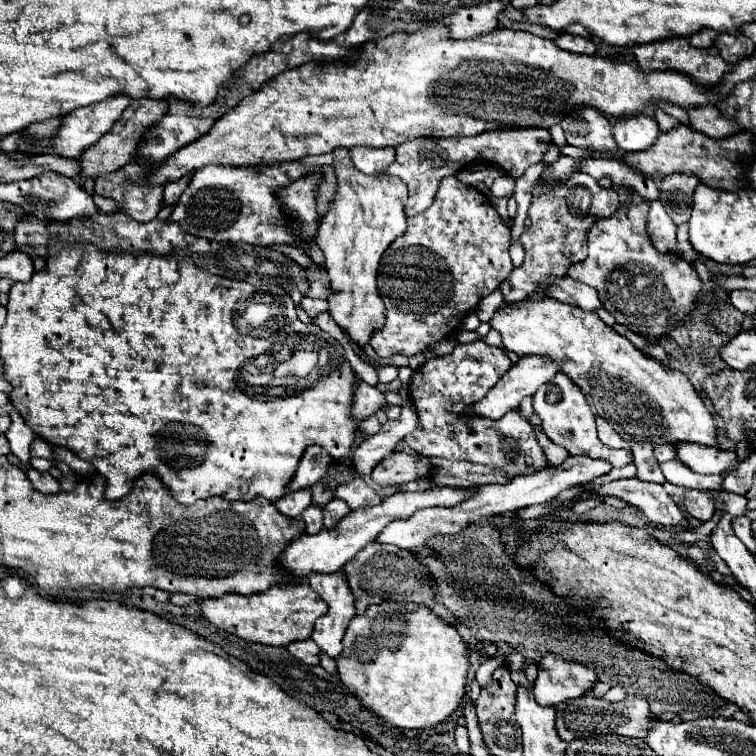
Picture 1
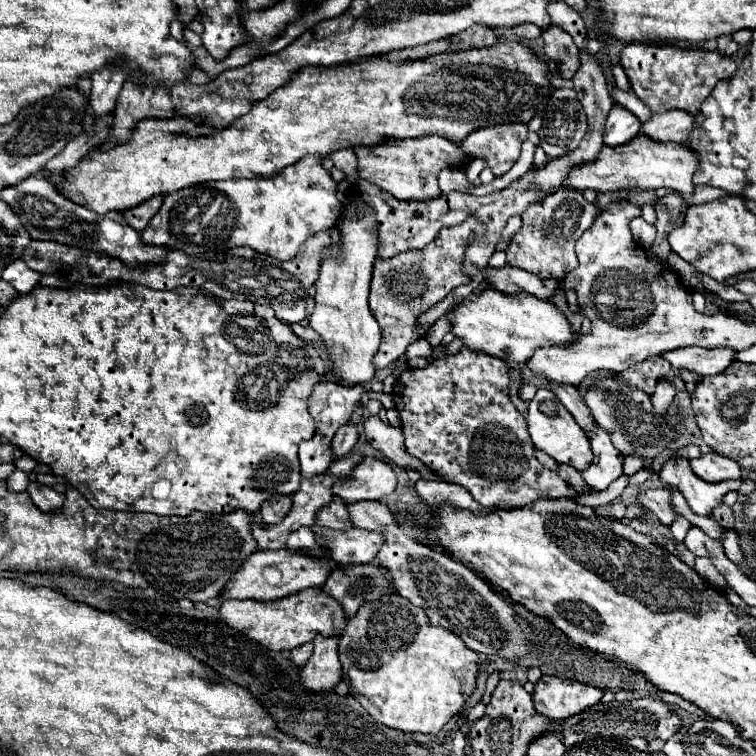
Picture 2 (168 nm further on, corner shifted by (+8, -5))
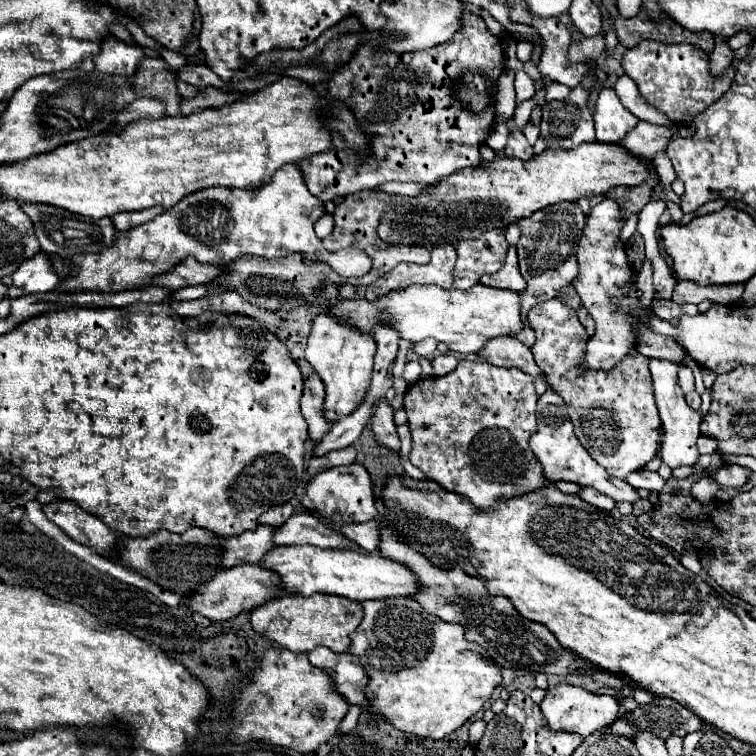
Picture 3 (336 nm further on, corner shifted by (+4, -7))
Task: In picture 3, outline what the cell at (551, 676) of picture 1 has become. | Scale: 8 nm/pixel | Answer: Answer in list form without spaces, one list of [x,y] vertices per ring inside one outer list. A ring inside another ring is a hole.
[[[558,684],[554,688],[548,688],[540,708],[552,730],[576,732],[580,736],[602,732],[620,714],[616,698],[606,696],[606,694],[594,694],[594,692],[588,692],[588,690],[584,690],[580,686],[572,686],[572,684]]]

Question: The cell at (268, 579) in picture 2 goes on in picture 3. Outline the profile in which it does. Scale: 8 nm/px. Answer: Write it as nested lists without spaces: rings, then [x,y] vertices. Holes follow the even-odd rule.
[[[238,564],[236,568],[226,568],[224,572],[220,570],[210,584],[202,586],[192,598],[188,598],[188,606],[192,612],[200,612],[210,620],[220,622],[234,618],[238,612],[250,612],[256,606],[262,606],[266,600],[284,594],[288,596],[288,592],[280,588],[280,576],[276,576],[276,572],[272,572],[270,568],[264,568],[260,564]]]

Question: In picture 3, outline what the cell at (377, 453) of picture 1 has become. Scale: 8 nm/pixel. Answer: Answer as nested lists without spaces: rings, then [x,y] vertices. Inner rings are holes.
[[[260,524],[252,532],[242,532],[240,536],[228,538],[224,542],[224,556],[222,556],[224,568],[232,568],[242,562],[250,562],[250,564],[262,562],[262,558],[276,546],[272,540],[274,532],[276,528],[268,528]]]

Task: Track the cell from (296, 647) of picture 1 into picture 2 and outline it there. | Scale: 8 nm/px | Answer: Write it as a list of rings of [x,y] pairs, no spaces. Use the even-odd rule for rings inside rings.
[[[306,642],[306,644],[302,644],[302,646],[298,646],[298,648],[294,648],[292,652],[290,652],[290,660],[296,664],[296,666],[304,666],[306,664],[306,660],[310,658],[310,654],[314,652],[314,642]]]

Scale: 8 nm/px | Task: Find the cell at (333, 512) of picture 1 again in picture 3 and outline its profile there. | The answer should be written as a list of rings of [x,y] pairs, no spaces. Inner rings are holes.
[[[370,520],[364,524],[346,524],[340,528],[340,532],[348,540],[358,542],[368,552],[374,552],[378,546],[378,524],[376,524],[376,520]]]

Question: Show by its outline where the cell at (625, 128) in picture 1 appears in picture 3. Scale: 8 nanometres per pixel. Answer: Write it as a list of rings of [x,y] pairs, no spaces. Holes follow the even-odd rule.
[[[604,88],[596,102],[594,124],[596,124],[596,140],[616,144],[620,142],[639,120],[622,106],[616,92],[612,88]]]

